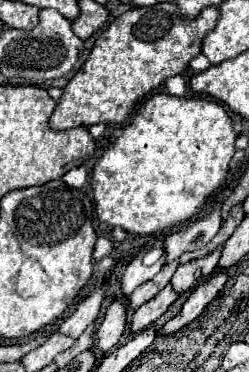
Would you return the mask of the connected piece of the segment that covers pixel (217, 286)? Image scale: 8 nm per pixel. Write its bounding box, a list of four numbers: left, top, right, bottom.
[157,272,227,336]

